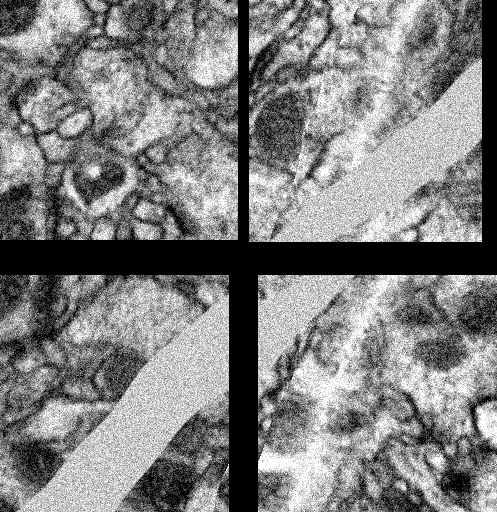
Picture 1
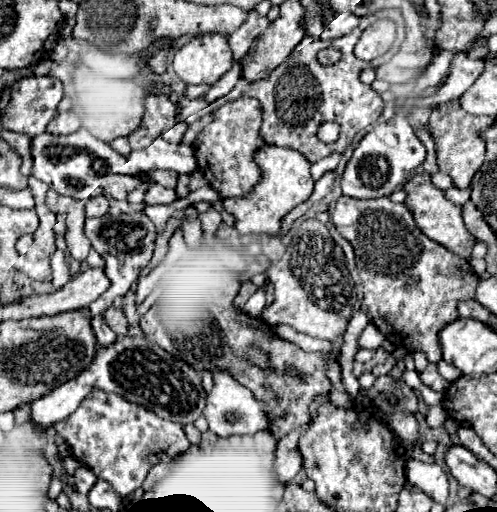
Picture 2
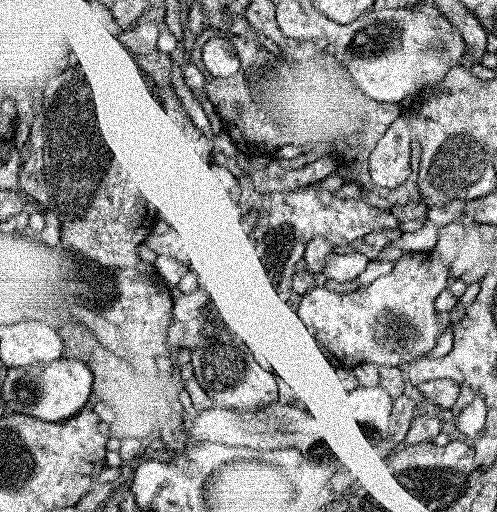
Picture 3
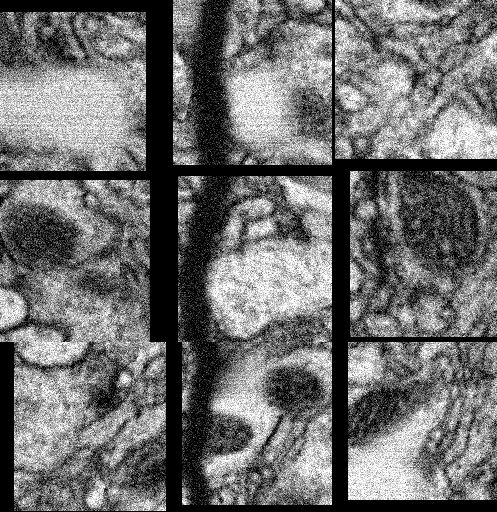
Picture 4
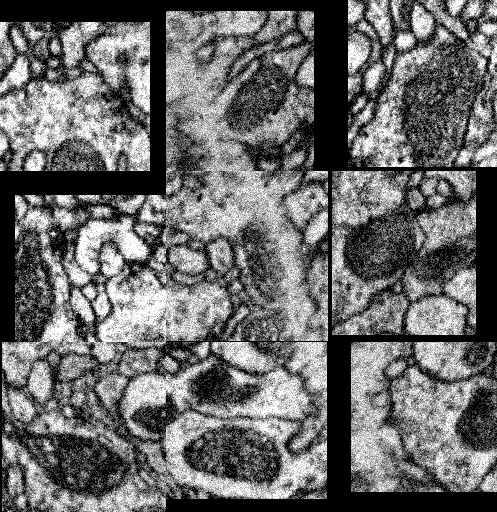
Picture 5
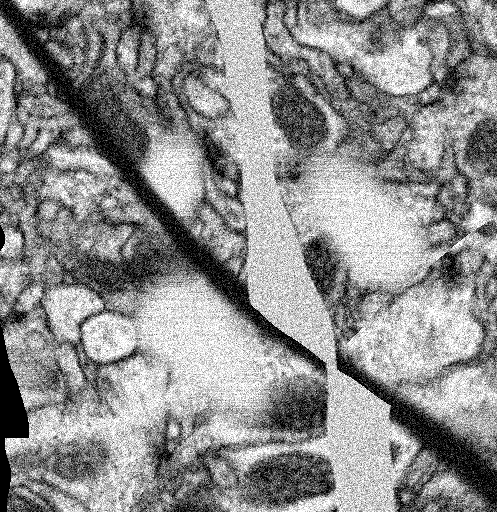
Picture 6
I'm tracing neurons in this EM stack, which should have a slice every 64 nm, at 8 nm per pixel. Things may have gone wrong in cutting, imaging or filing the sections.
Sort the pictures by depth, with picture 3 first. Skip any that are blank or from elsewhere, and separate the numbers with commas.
3, 5, 6, 4, 1, 2

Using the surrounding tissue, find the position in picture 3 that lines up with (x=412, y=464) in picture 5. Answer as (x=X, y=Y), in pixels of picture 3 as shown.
(x=75, y=507)

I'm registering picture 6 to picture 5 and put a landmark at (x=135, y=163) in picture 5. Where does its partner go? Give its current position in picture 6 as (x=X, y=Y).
(x=434, y=141)

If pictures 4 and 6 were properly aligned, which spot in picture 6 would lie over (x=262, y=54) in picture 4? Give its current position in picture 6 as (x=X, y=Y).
(x=448, y=89)

